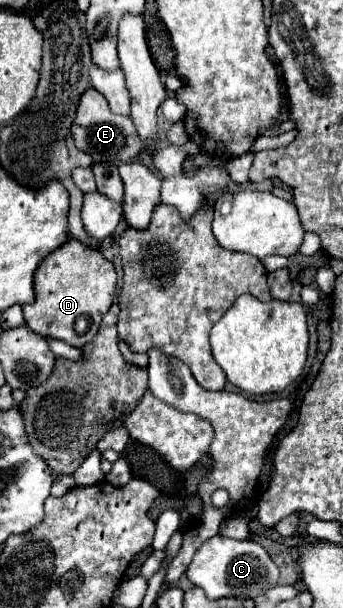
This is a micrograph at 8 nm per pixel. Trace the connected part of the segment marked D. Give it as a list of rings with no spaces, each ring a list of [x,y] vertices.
[[[69,240],[39,264],[35,272],[35,302],[21,306],[25,322],[41,336],[51,336],[81,348],[91,342],[103,314],[113,304],[117,288],[115,280],[115,266],[97,248]]]

